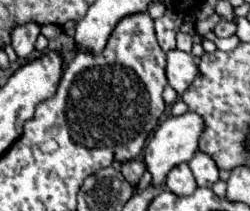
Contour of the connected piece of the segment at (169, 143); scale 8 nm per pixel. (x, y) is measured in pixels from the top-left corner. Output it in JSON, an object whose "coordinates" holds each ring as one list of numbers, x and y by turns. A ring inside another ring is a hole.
{"coordinates":[[188,111,180,117,168,117,164,119,158,129,154,131,152,139,148,141,146,149,144,149,144,163,146,163,146,169,152,173,152,187,158,187,164,183,164,177,168,175,168,171,180,163,186,163,194,157,194,153,198,151,198,139,202,135,202,129,204,129,204,121,200,115]]}

